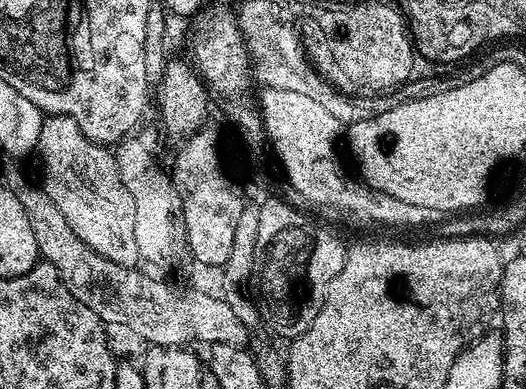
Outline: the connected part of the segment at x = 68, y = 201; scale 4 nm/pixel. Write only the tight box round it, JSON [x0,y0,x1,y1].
[38,115,141,267]

